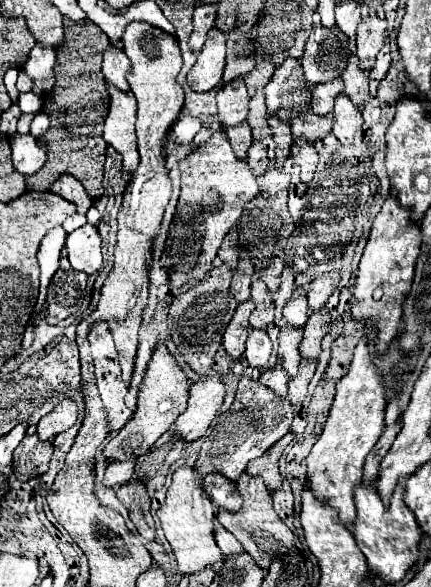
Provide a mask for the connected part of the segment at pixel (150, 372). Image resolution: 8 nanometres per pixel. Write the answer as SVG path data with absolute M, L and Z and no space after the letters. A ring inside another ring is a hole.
M162 340L156 344L152 360L148 362L146 374L142 378L138 390L138 408L130 422L104 446L104 458L108 462L126 462L130 458L142 456L170 426L172 422L184 412L188 400L188 382L184 372L178 368L176 360L168 354Z

